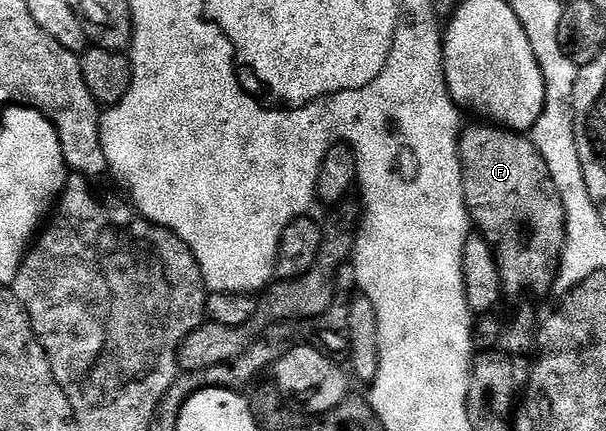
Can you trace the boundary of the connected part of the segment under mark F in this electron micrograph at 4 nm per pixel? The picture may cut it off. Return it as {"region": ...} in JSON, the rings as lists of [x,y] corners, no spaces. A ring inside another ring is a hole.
{"region":[[[484,125],[460,131],[459,160],[467,213],[478,233],[489,242],[508,295],[529,290],[535,294],[549,292],[566,236],[560,192],[526,135]]]}

